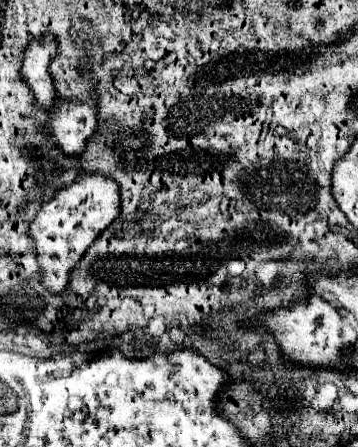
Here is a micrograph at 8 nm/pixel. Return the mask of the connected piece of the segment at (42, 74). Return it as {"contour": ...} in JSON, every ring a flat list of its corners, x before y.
{"contour":[[44,36,40,44,30,42,22,60,22,70,20,70,24,76,24,82,34,92,36,102,46,110,52,110,52,106,56,104,54,82,48,72,48,64,54,58,54,54,56,54,56,44,52,36]]}

